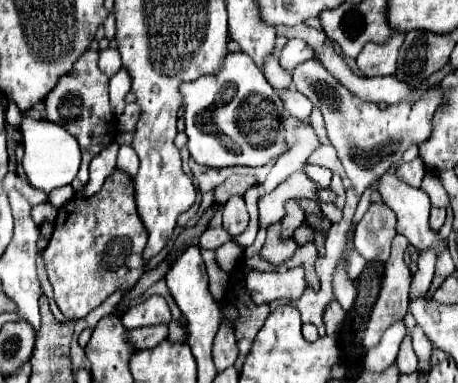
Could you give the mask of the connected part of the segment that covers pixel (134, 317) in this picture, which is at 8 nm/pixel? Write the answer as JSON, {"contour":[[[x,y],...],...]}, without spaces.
{"contour":[[[155,294],[151,295],[147,301],[129,307],[123,313],[121,321],[127,329],[137,329],[137,327],[147,327],[147,325],[169,323],[171,313],[165,299],[161,295]]]}

